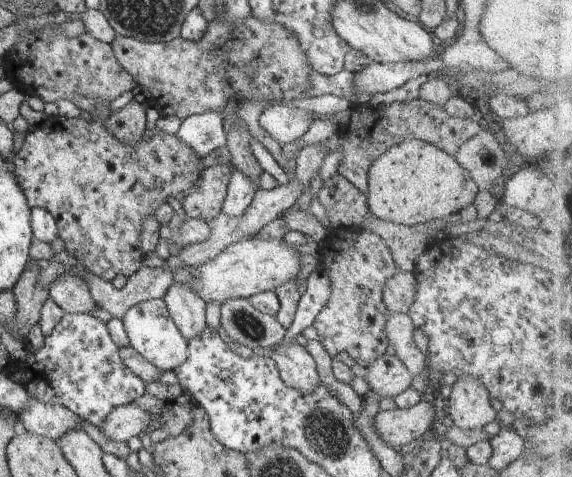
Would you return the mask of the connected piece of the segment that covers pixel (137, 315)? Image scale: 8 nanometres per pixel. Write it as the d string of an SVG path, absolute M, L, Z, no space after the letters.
M163 298L149 299L139 304L134 304L122 316L122 321L130 340L130 345L141 356L150 360L156 367L175 370L188 355L188 340L183 336L179 327L173 322L168 306Z

